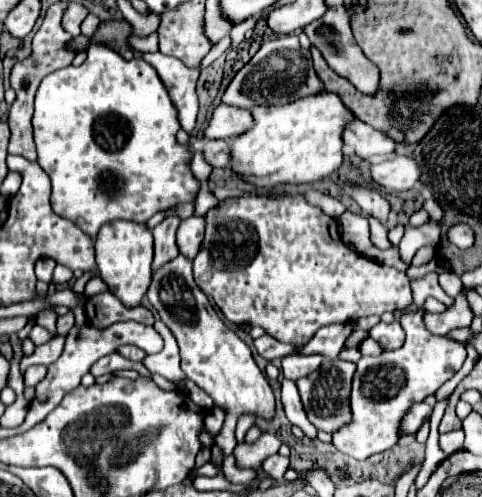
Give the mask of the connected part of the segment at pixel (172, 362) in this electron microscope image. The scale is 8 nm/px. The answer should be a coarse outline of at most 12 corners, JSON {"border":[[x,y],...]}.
{"border":[[155,323],[165,347],[143,361],[151,373],[171,383],[185,381],[179,367],[179,347],[173,333]]}

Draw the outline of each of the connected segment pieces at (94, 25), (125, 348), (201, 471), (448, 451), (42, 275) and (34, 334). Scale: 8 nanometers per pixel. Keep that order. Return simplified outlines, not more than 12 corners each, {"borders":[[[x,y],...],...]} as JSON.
{"borders":[[[89,14],[81,23],[81,34],[91,37],[101,21]],[[123,345],[117,351],[123,357],[142,362],[147,355],[133,345]],[[208,461],[189,474],[193,480],[197,476],[214,477],[219,468]],[[463,429],[441,435],[445,455],[463,449]],[[39,259],[35,265],[37,279],[51,281],[55,261]],[[35,325],[27,335],[35,345],[51,339],[49,331]]]}

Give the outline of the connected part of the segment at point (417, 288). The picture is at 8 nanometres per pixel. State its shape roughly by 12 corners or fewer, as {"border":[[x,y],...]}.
{"border":[[437,275],[411,281],[413,303],[421,307],[435,297],[447,307],[453,305]]}

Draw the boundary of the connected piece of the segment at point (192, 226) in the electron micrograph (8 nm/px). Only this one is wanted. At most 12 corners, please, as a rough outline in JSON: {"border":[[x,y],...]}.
{"border":[[205,217],[183,219],[179,251],[195,259],[205,235]]}

